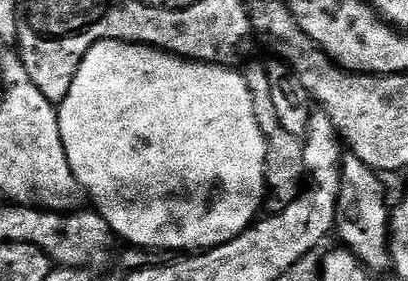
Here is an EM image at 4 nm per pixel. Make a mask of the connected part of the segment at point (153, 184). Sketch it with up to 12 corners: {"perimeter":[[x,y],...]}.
{"perimeter":[[87,51],[58,111],[118,238],[204,251],[267,201],[227,65]]}

